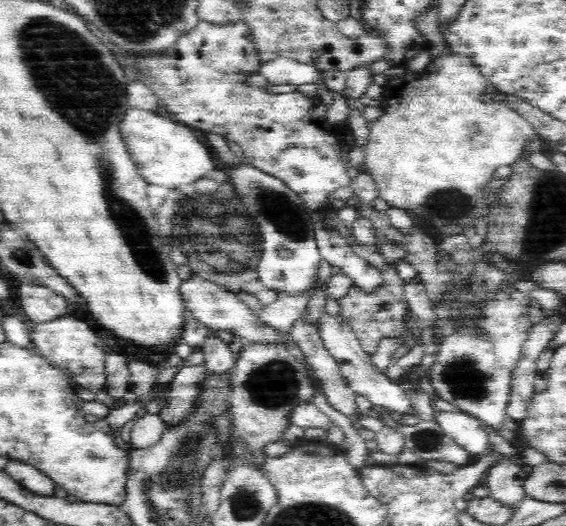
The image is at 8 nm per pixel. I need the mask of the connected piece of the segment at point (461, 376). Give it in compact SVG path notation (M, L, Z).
M494 290L484 302L484 316L478 334L472 330L456 330L452 336L440 342L440 354L436 356L432 386L438 398L458 409L479 418L497 432L504 420L510 419L507 407L510 401L514 368L521 360L520 350L529 339L529 332L536 326L536 318L528 316L528 310L536 308L534 300L516 290Z

